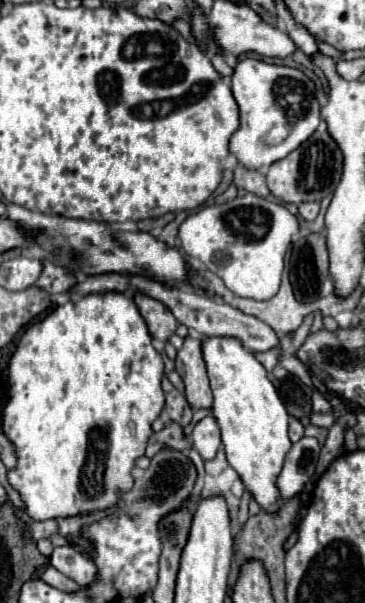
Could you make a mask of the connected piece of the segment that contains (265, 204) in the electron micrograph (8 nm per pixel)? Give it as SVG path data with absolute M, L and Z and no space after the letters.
M244 194L242 198L236 196L224 204L204 206L202 210L190 214L178 228L180 250L194 260L200 260L210 272L218 274L224 284L238 296L254 298L254 300L268 300L278 292L282 268L284 268L284 254L292 240L292 234L298 232L298 218L292 216L284 206L264 200L256 194Z

